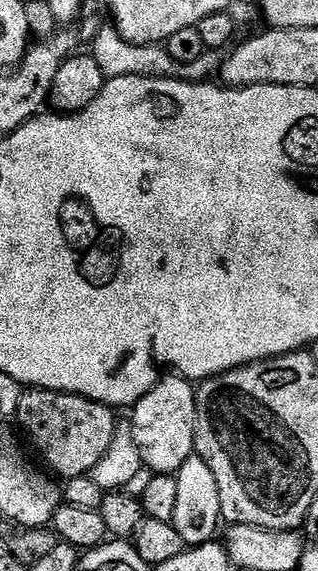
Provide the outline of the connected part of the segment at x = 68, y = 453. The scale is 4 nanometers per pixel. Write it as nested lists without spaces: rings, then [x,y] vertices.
[[[30,387],[20,399],[16,421],[22,424],[21,432],[30,436],[31,443],[46,460],[45,468],[59,478],[69,479],[93,474],[96,463],[104,459],[120,424],[114,413],[111,406],[75,393]]]

